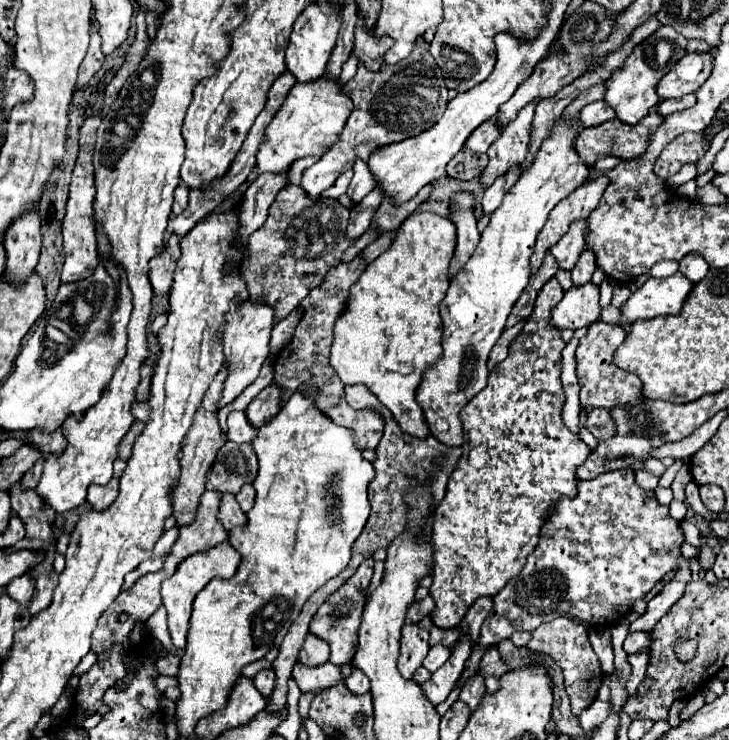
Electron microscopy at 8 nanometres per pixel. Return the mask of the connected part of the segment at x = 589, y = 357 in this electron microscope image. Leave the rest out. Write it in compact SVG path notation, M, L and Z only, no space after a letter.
M592 325L588 335L580 339L580 345L576 349L576 373L580 383L580 405L592 411L594 407L612 409L616 405L632 405L642 399L642 383L632 373L622 373L616 365L612 365L614 351L624 343L626 333L618 325Z

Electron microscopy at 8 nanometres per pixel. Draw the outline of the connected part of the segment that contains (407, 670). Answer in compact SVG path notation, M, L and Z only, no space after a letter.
M404 625L400 637L400 657L398 671L402 677L410 679L418 667L422 667L424 657L428 655L428 631L420 625Z

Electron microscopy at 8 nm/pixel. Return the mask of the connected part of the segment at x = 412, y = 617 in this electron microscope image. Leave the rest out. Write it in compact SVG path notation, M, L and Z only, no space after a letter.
M428 595L424 597L422 601L414 601L410 607L408 607L408 623L420 623L426 615L430 615L434 611L436 603L434 603L434 597Z

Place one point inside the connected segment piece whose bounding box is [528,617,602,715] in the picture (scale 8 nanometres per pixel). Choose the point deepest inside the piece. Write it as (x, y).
(566, 641)

